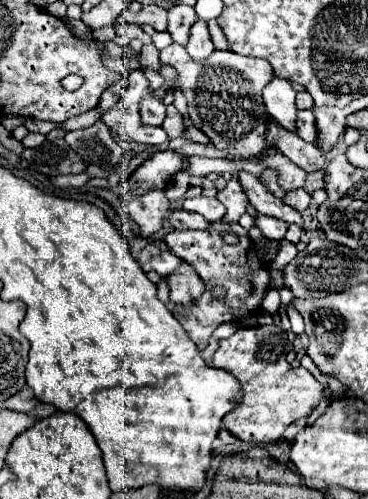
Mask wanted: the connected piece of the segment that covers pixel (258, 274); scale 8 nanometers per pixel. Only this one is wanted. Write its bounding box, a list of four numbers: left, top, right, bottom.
[163,221,269,349]

